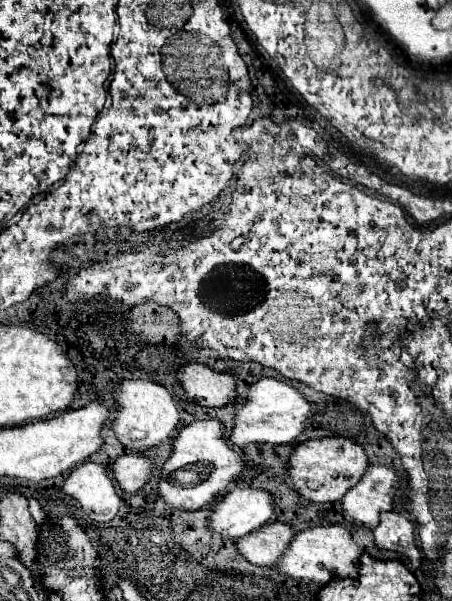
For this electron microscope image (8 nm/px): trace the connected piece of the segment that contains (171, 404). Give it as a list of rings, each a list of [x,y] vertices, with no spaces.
[[[122,380],[116,390],[116,404],[118,414],[112,422],[112,428],[118,440],[132,452],[144,452],[166,442],[180,422],[178,404],[172,392],[152,380]]]

